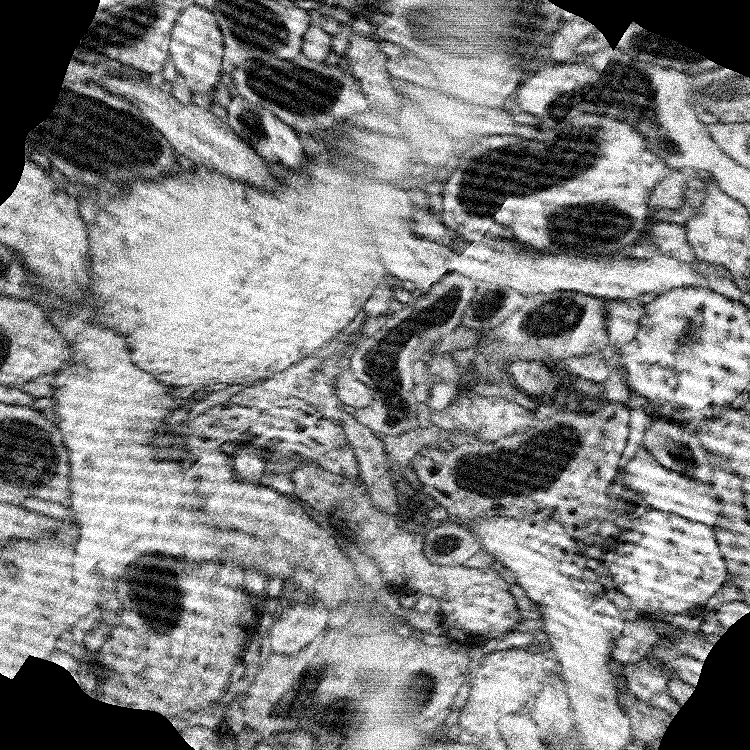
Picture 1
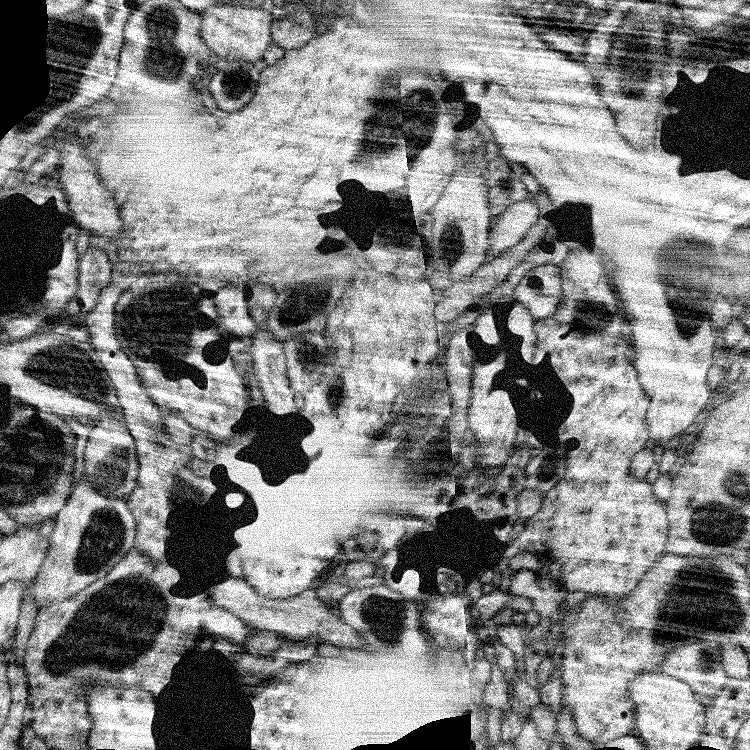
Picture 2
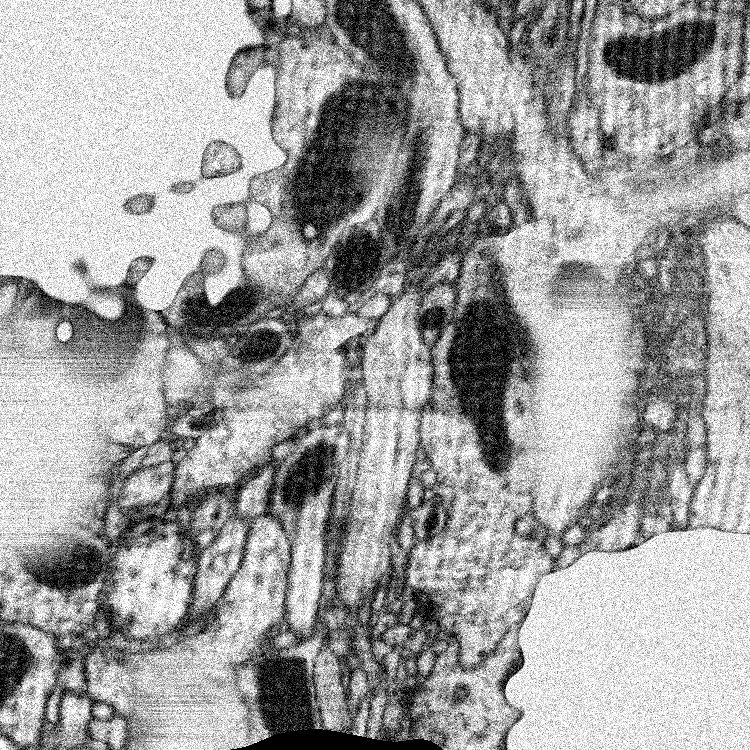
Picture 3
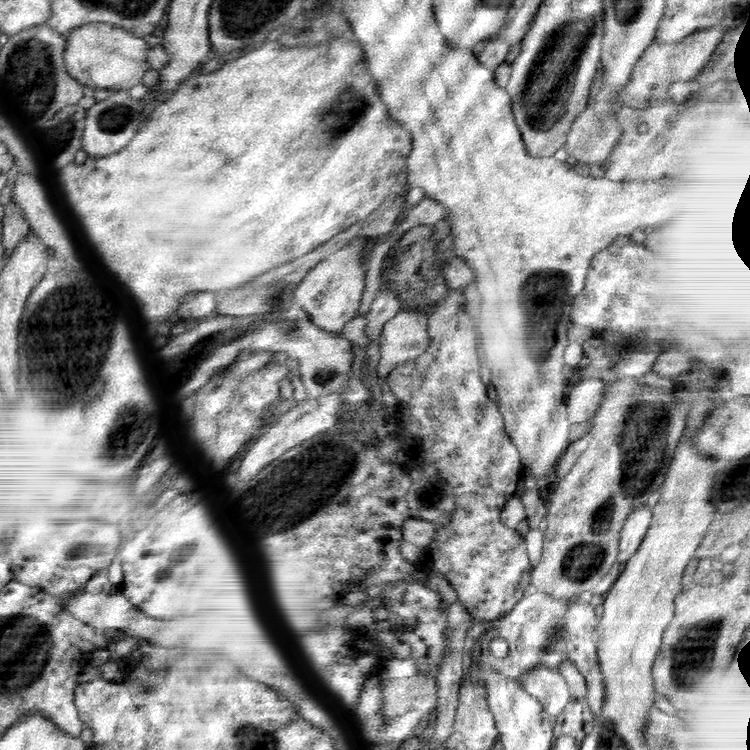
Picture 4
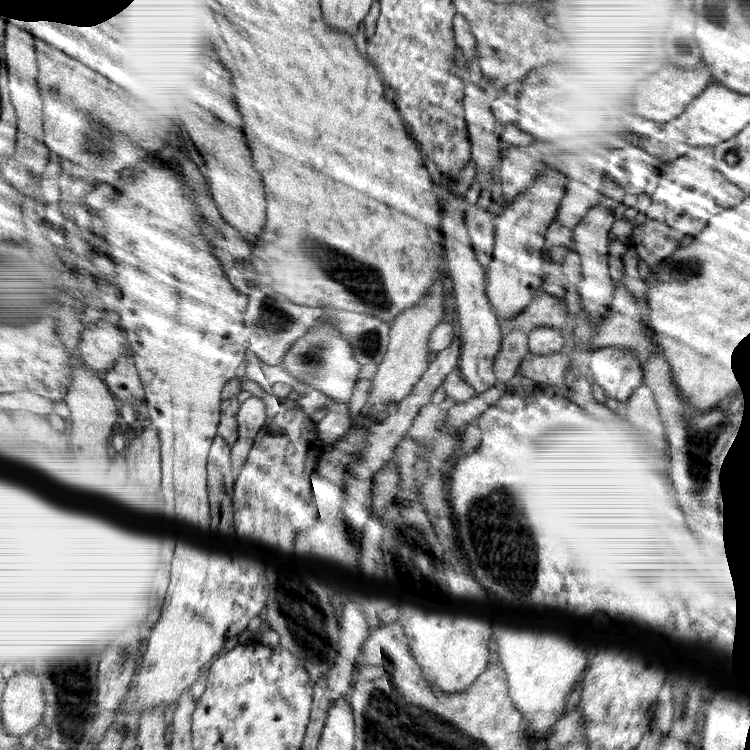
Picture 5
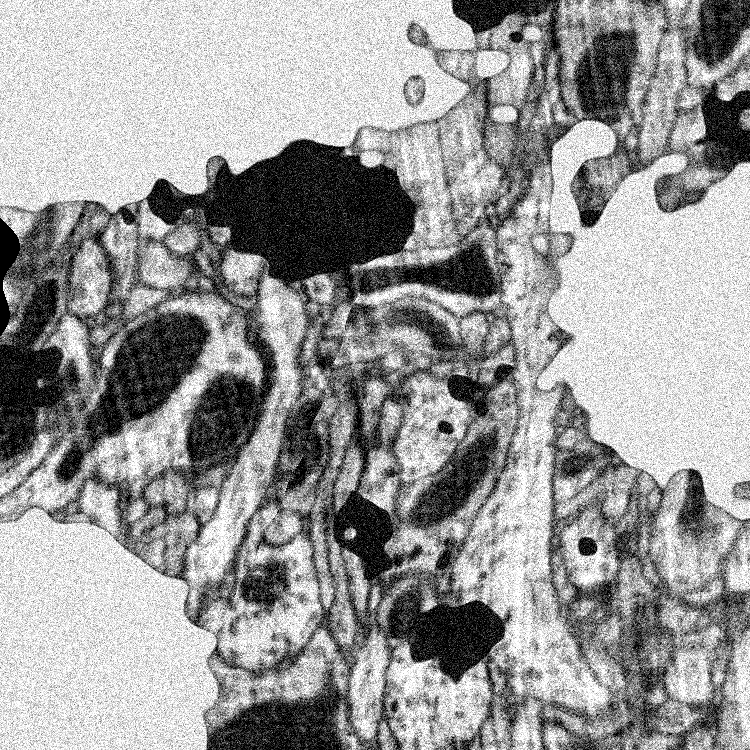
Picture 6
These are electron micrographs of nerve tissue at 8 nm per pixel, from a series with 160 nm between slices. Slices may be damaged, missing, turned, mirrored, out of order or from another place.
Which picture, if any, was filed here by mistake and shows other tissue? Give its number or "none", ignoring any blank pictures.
none

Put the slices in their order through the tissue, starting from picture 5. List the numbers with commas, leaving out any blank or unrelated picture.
5, 6, 1, 4, 2, 3

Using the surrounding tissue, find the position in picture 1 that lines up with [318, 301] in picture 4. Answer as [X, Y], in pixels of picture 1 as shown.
[347, 371]

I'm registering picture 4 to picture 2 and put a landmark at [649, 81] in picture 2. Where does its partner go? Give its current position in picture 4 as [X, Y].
[558, 106]

